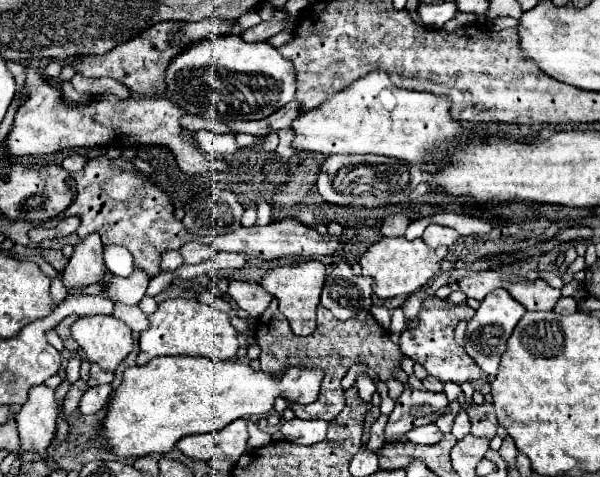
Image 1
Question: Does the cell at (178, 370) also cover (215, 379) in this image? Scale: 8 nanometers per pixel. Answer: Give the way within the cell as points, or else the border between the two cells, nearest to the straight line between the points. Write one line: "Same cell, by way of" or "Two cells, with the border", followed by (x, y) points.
Same cell, by way of (196, 381)

